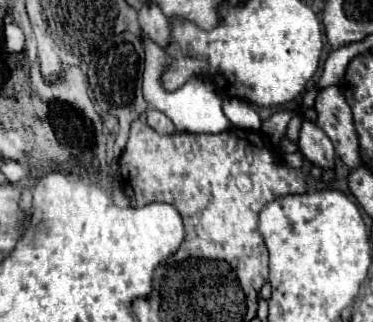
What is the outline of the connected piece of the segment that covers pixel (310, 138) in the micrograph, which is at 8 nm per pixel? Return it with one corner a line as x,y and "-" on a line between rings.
303,121
301,125
301,137
297,141
301,153
317,167
321,169
333,169
335,167
335,151
331,145
331,139
311,121

